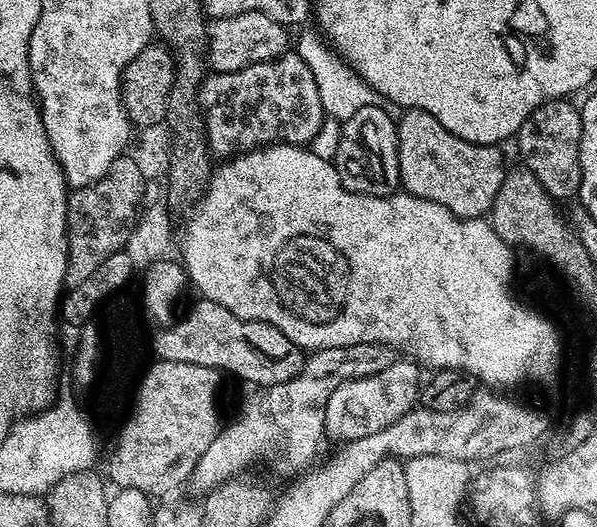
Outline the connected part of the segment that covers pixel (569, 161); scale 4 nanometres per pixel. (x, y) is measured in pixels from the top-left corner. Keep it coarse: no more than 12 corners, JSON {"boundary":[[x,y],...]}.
{"boundary":[[542,103],[517,132],[526,170],[556,201],[581,185],[580,108]]}

